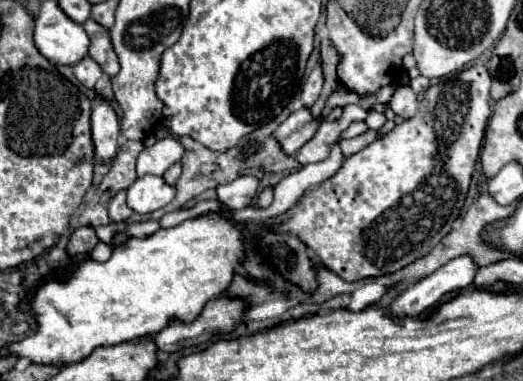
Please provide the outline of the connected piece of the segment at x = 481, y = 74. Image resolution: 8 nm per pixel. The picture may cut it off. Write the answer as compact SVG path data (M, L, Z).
M473 64L467 70L463 70L463 72L455 74L455 76L449 76L449 78L433 84L425 92L425 96L429 100L427 110L419 110L411 120L405 120L403 124L395 126L389 134L377 138L373 144L365 146L361 152L357 152L351 158L347 158L337 174L333 174L323 184L319 184L315 190L303 194L299 198L299 202L287 212L287 218L281 220L281 222L275 222L271 226L275 230L279 230L279 232L291 232L297 238L301 238L321 258L321 262L325 264L325 268L329 268L331 272L335 272L337 276L341 276L347 282L357 282L357 280L365 280L365 278L393 274L397 270L409 266L411 262L423 258L425 254L429 254L449 234L453 222L461 214L461 208L463 208L463 202L465 202L465 196L467 196L467 190L469 190L469 182L471 182L471 176L473 176L473 170L475 170L475 162L479 158L479 150L481 150L485 126L487 126L489 116L491 116L491 94L489 94L489 88L491 88L491 76L489 76L489 70L487 70L487 64Z

